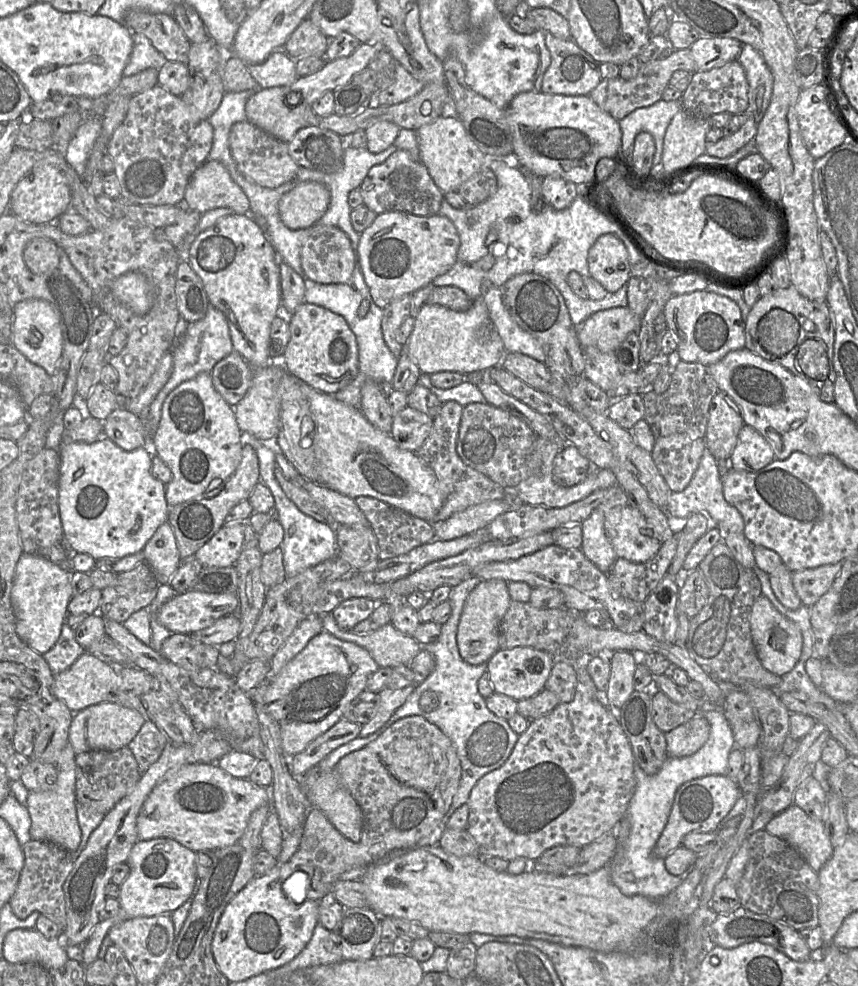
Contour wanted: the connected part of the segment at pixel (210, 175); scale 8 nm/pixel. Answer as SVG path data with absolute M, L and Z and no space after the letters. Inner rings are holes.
M206 160L193 173L183 202L188 209L200 214L221 207L231 209L233 214L250 213L246 194L231 178L225 166L216 160Z

